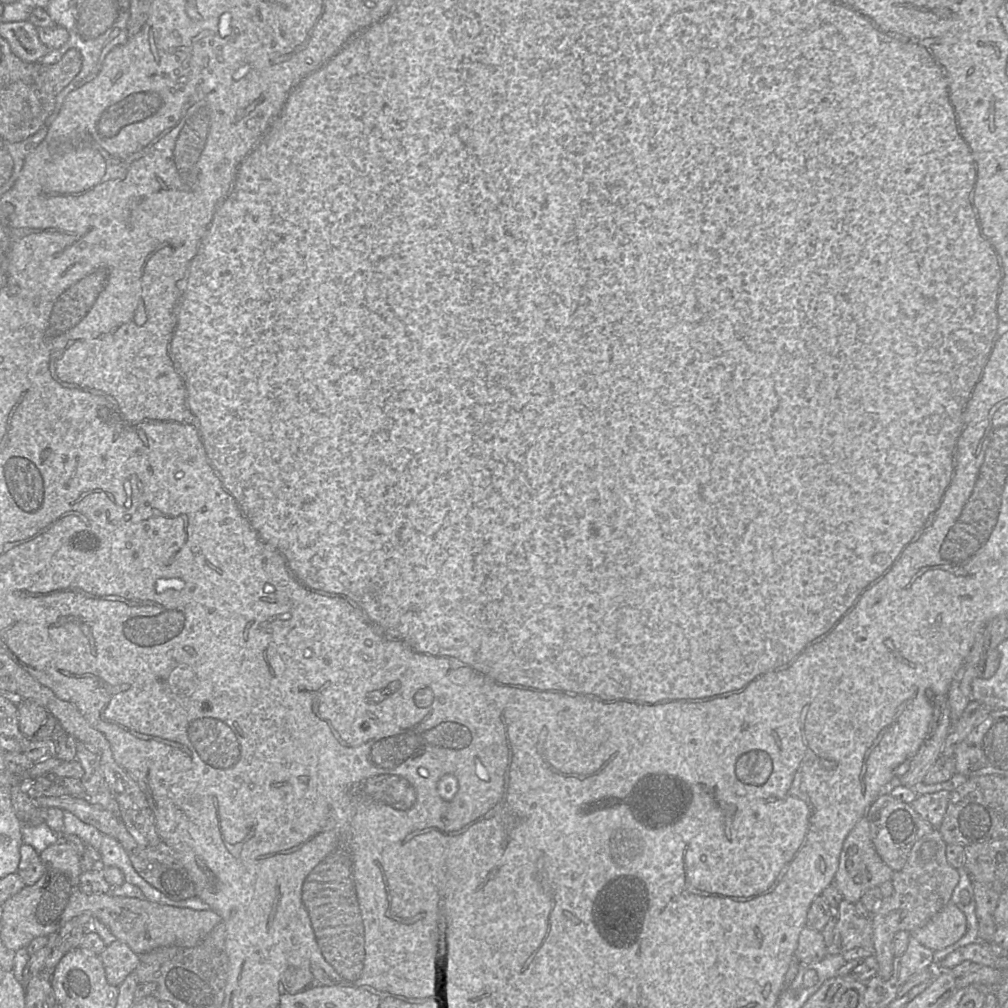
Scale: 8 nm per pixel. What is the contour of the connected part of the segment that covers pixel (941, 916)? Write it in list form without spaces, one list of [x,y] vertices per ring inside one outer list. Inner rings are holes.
[[[949,902],[926,925],[910,932],[920,944],[939,951],[957,942],[967,930],[965,914]]]

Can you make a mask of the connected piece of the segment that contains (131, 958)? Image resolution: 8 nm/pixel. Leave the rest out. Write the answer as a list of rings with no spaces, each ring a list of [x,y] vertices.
[[[118,939],[106,946],[100,954],[100,959],[108,983],[115,987],[119,987],[140,963],[140,956],[134,953],[126,943]]]

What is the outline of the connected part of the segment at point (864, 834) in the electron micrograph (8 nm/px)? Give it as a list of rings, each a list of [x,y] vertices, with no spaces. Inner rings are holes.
[[[861,818],[844,840],[839,857],[839,865],[833,883],[843,895],[844,899],[854,905],[860,901],[862,895],[870,888],[879,887],[891,881],[894,871],[881,859],[876,852],[870,837],[868,819]]]

